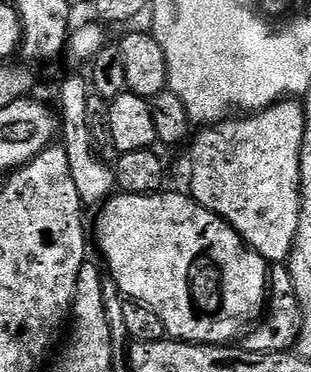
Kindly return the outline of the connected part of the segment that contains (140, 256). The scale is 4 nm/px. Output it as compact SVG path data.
M161 190L155 192L153 196L139 196L138 194L130 194L129 192L113 194L104 201L102 207L99 209L99 212L101 211L100 217L96 220L96 244L100 247L101 254L104 255L105 261L103 260L103 263L106 265L107 275L127 299L137 300L139 304L145 304L147 308L154 310L154 314L158 314L158 318L162 318L162 326L165 333L171 339L183 340L189 344L231 345L235 341L232 339L236 335L237 339L249 325L261 319L266 307L266 297L270 292L270 279L268 280L269 265L253 248L249 248L244 243L244 239L225 220L218 218L212 212L207 212L201 204L196 203L192 199L191 195L184 193L183 196L180 192L168 191Z

